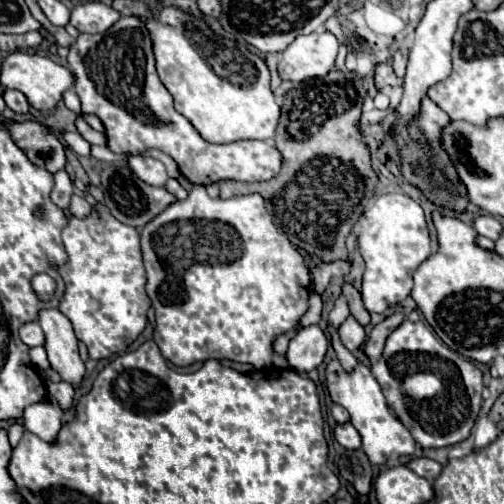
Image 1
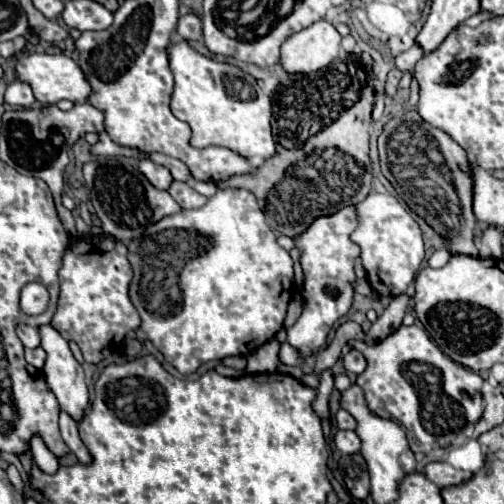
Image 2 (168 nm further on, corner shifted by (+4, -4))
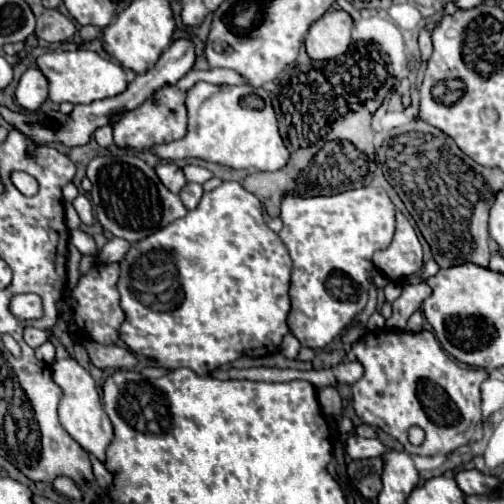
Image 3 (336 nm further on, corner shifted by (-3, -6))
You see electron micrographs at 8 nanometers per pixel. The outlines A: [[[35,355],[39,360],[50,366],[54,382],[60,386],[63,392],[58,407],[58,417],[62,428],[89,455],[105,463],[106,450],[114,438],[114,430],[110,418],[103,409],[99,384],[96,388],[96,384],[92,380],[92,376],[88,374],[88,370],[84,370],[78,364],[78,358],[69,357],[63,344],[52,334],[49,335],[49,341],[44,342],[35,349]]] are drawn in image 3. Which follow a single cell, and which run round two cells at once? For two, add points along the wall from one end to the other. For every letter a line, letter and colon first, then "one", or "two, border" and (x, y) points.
A: two, border (49, 341), (55, 349), (54, 360), (50, 366)

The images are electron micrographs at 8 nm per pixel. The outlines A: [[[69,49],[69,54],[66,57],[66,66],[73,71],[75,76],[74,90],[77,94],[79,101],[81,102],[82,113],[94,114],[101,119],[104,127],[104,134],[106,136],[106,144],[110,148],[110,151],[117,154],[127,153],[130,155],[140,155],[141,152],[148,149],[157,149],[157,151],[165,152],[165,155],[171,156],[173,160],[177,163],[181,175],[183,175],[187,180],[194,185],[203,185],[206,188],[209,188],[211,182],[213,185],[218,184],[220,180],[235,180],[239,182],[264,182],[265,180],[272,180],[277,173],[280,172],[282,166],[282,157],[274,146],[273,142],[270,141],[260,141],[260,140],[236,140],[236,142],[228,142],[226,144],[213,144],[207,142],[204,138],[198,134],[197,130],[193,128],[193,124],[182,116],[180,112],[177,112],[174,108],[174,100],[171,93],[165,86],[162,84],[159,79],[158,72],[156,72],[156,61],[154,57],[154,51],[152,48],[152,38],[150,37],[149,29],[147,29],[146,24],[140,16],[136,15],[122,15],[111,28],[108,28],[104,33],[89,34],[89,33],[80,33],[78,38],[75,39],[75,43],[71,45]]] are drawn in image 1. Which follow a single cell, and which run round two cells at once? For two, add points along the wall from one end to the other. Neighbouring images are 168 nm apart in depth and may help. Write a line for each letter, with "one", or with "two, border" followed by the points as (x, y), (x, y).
A: one

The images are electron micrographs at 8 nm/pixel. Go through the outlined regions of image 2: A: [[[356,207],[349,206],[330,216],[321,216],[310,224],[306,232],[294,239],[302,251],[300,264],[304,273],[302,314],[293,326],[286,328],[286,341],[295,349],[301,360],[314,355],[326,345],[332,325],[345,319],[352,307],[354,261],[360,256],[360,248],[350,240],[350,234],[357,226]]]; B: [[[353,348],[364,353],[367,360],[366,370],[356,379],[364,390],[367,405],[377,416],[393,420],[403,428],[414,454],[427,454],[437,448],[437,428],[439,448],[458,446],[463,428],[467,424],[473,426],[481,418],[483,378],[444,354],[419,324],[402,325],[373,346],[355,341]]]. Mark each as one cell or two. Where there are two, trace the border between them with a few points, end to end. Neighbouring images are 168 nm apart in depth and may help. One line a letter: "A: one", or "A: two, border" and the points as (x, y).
A: one
B: one

